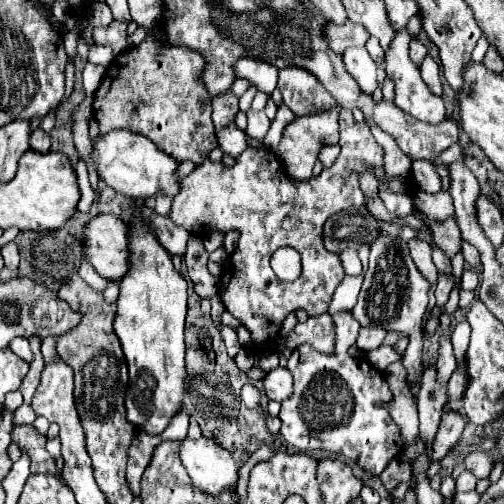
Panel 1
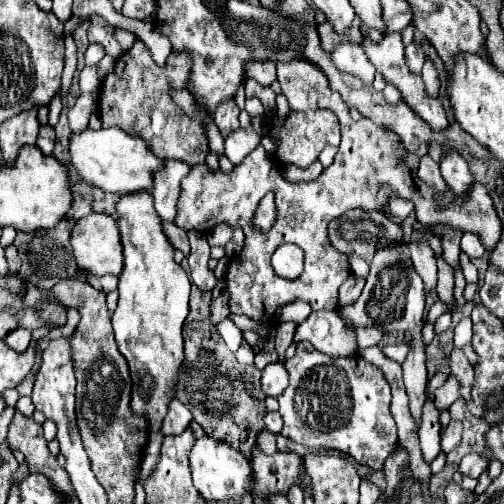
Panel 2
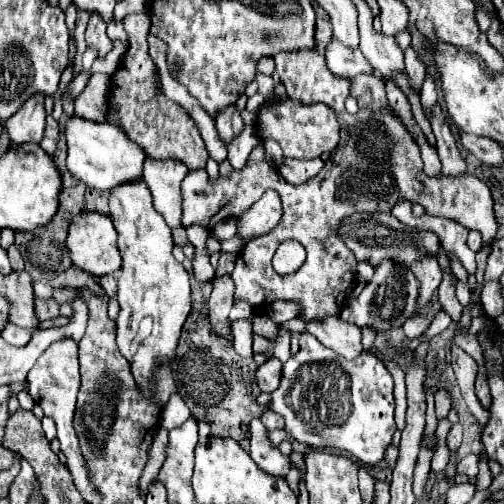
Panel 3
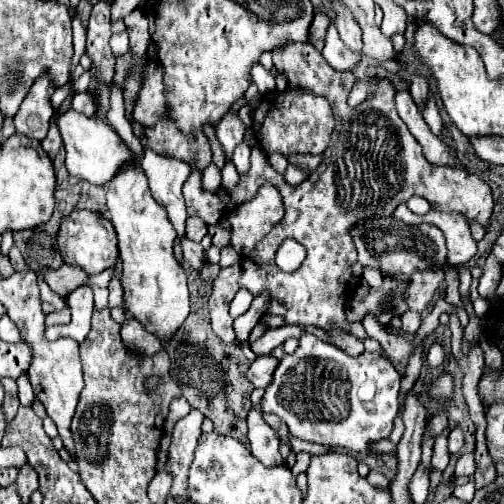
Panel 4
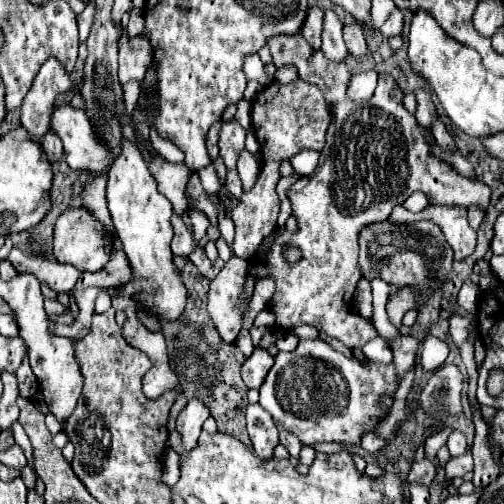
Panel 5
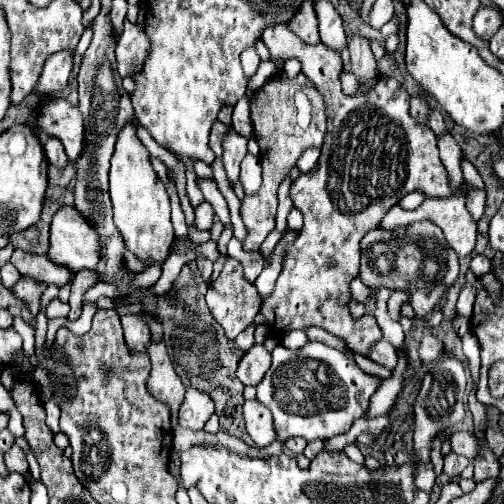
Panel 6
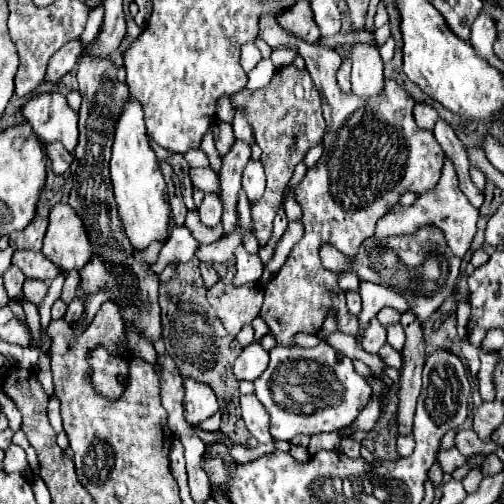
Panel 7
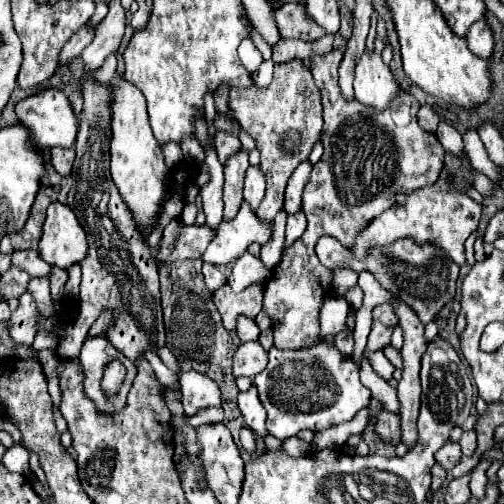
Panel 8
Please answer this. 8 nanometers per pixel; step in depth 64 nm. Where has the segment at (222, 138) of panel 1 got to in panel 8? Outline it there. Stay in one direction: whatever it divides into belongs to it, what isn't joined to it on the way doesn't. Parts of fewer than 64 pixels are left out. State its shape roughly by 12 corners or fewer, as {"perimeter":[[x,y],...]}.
{"perimeter":[[250,166],[244,180],[244,200],[258,210],[266,180]]}

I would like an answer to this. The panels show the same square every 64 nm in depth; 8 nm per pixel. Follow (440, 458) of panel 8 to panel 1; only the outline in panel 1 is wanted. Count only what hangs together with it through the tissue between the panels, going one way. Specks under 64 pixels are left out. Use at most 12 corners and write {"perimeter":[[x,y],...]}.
{"perimeter":[[472,452],[464,466],[476,478],[486,478],[494,460],[486,452]]}

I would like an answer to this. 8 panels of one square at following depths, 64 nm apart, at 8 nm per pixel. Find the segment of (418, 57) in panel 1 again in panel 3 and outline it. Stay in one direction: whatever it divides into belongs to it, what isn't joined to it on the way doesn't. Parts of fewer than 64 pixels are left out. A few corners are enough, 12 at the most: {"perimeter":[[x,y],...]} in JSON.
{"perimeter":[[412,48],[404,52],[406,72],[416,94],[424,84],[426,68]]}

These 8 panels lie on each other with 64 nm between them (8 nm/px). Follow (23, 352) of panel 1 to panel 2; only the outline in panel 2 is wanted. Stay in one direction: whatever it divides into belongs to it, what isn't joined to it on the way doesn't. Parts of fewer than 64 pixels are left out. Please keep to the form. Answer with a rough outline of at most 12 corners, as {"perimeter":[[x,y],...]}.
{"perimeter":[[16,328],[4,338],[10,348],[24,352],[32,332]]}

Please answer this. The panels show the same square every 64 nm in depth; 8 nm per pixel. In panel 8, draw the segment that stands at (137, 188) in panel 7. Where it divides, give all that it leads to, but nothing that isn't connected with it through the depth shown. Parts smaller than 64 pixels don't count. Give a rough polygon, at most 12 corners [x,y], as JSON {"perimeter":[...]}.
{"perimeter":[[110,86],[110,172],[142,236],[170,168],[142,92]]}

